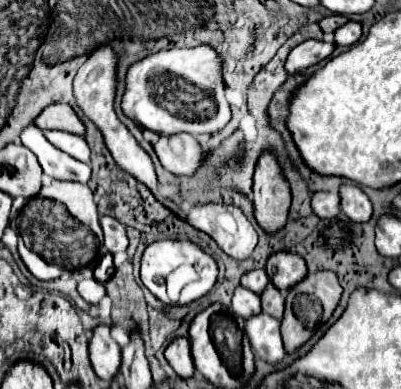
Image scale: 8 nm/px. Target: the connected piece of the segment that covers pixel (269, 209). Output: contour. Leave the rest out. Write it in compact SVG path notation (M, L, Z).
M273 154L259 158L253 182L251 200L255 220L267 234L277 234L287 224L291 192Z

